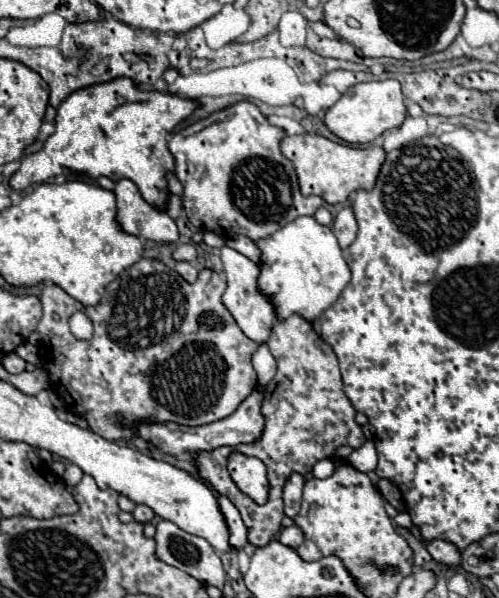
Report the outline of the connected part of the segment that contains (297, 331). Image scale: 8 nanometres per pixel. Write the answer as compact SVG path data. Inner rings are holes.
M293 315L285 321L273 325L271 337L267 341L271 355L277 361L277 373L263 389L261 415L265 417L265 429L255 443L237 445L237 447L217 447L213 451L197 451L195 465L199 475L219 493L231 499L239 509L243 523L247 527L249 543L255 547L269 545L275 535L281 531L281 521L285 517L283 509L283 487L293 473L309 473L313 465L321 459L333 455L341 445L361 447L365 443L363 431L355 421L355 409L343 391L343 379L339 371L339 361L333 349L313 331L313 327ZM233 451L239 451L249 457L257 457L267 467L269 477L269 499L265 505L257 505L251 497L241 493L227 471L227 461Z

